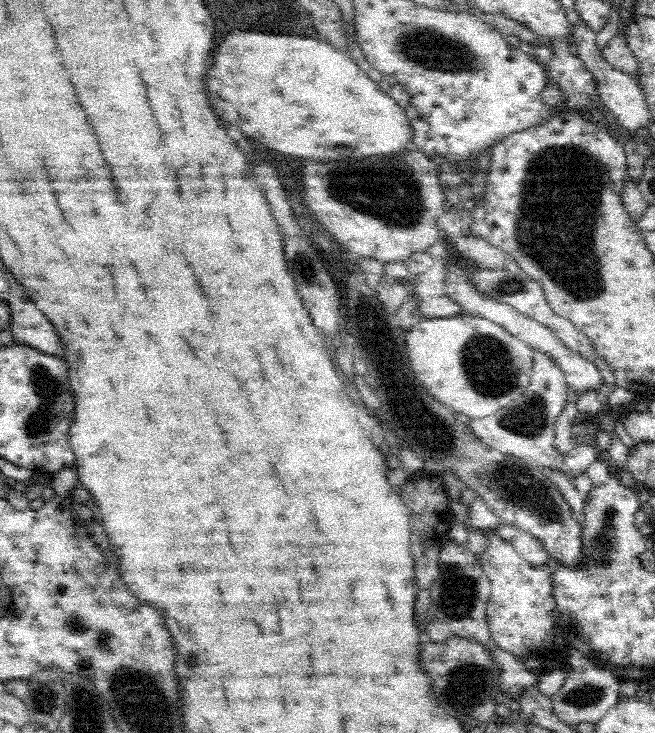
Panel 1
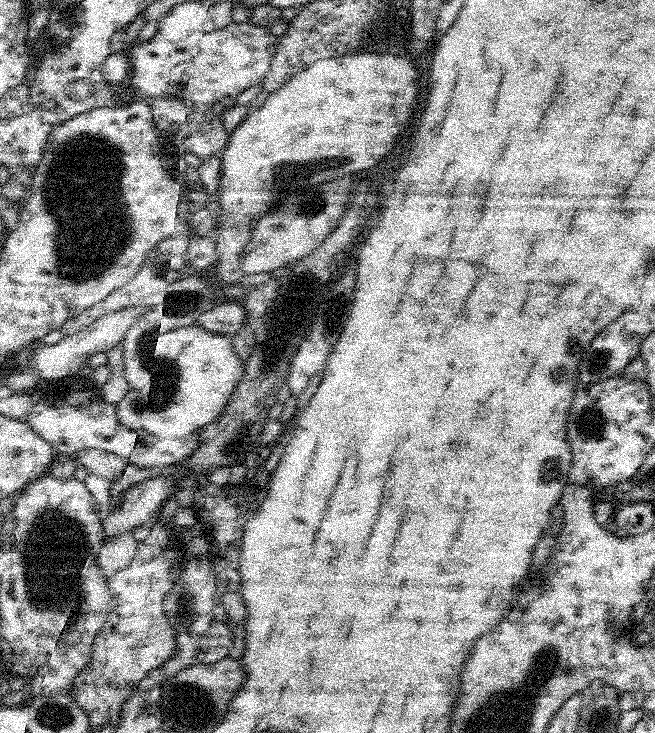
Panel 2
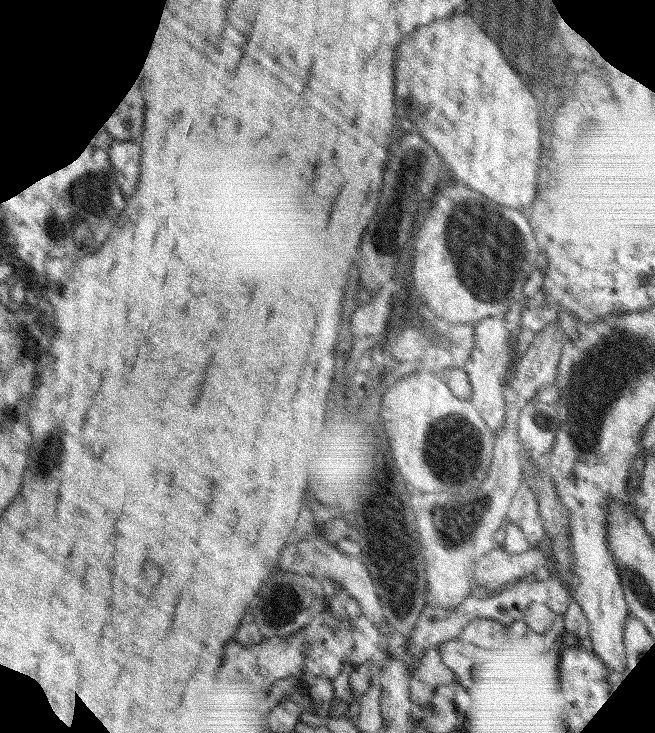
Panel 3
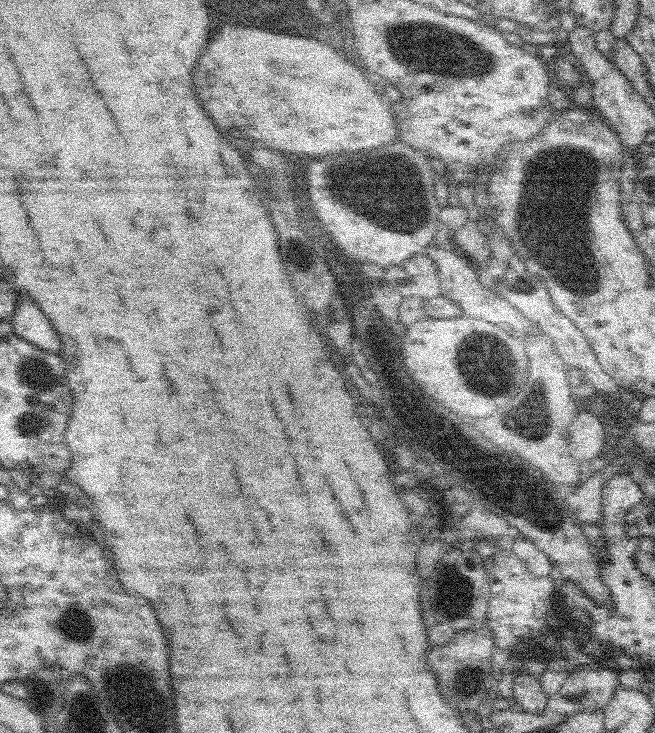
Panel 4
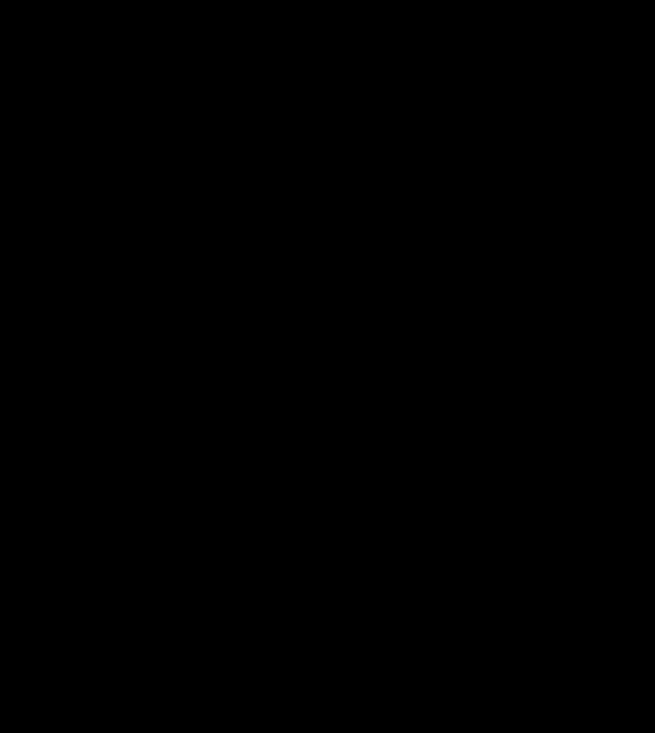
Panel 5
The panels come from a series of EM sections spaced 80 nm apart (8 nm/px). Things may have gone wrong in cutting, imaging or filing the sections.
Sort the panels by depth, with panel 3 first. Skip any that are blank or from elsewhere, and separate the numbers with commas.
3, 4, 1, 2

